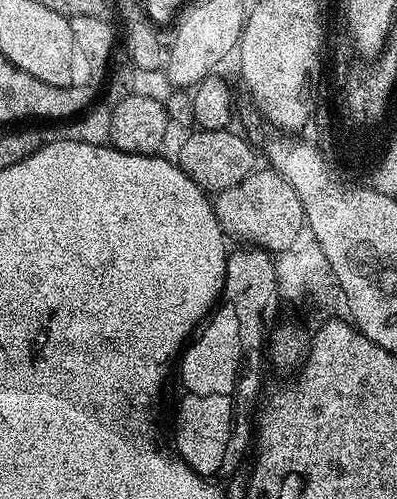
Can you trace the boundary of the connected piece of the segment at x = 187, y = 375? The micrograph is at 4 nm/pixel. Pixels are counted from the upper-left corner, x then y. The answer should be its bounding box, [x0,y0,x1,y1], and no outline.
[178,303,242,396]

